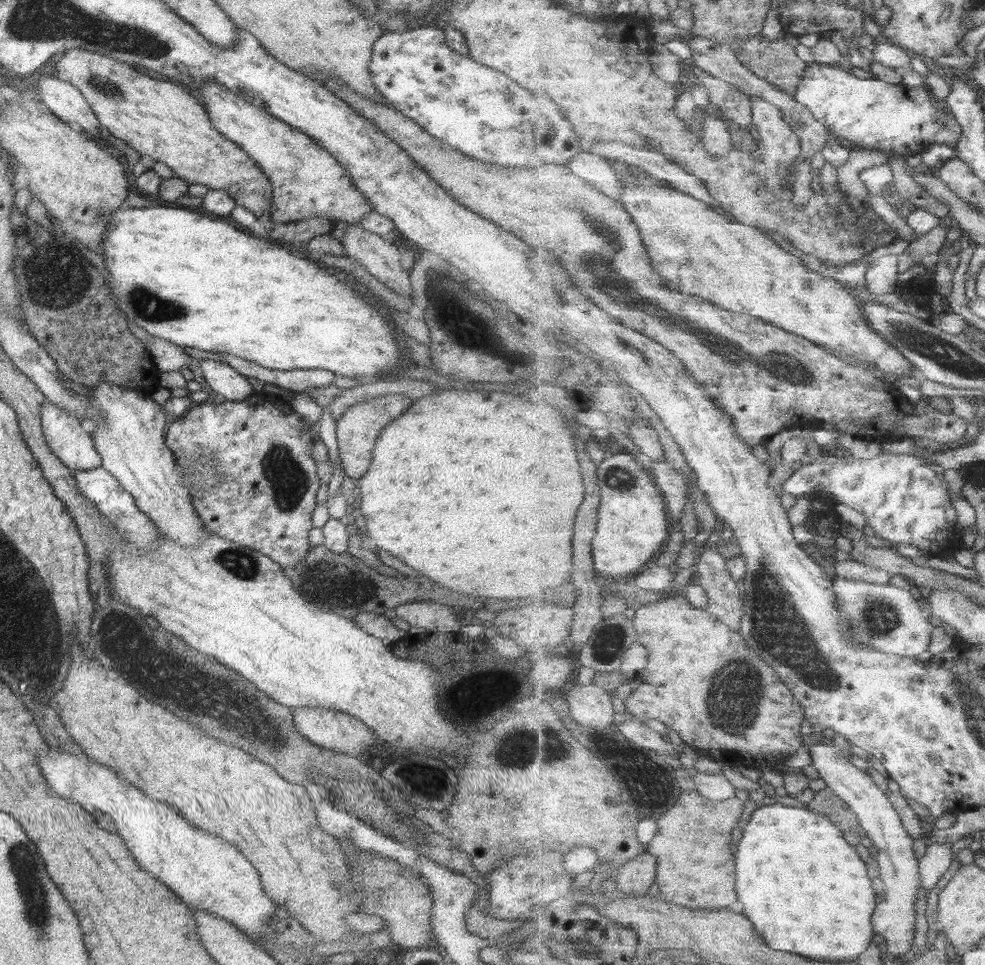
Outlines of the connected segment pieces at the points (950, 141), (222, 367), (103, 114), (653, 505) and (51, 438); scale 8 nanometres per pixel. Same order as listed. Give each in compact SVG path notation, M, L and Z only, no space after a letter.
M813 62L809 64L806 68L806 72L801 79L801 82L798 84L797 92L794 94L794 97L801 103L803 106L806 106L812 113L813 116L818 120L821 121L823 124L826 124L830 130L832 130L833 134L837 136L842 136L843 138L848 138L851 142L854 142L856 145L860 145L861 147L870 149L870 150L877 150L883 151L885 153L894 153L897 154L899 157L907 157L913 155L915 153L920 153L925 151L931 144L933 143L941 143L946 144L950 147L957 145L962 137L962 126L955 120L954 114L950 109L950 106L946 103L946 100L940 100L937 96L934 96L934 93L930 89L931 95L933 95L933 100L937 103L936 105L931 103L931 97L929 97L929 92L925 87L922 86L905 86L905 84L897 83L897 84L890 84L887 82L883 82L881 80L870 78L870 79L861 79L857 78L857 76L853 76L853 74L845 72L845 70L841 70L839 67L834 67L833 65L824 65L821 63Z
M198 359L196 367L201 370L211 390L225 398L225 401L241 401L252 394L252 387L247 378L237 374L236 370L223 362Z
M81 48L63 51L48 70L59 80L76 88L90 106L102 128L107 130L111 136L122 140L143 161L165 164L172 170L173 176L181 178L188 186L201 184L207 189L226 192L234 200L235 205L252 211L253 216L263 224L263 228L273 240L286 246L289 244L303 246L308 240L331 232L333 222L321 217L285 223L275 223L270 219L272 192L268 178L243 150L213 128L208 114L199 103L195 93L182 89L173 84L171 80L168 82L155 79L149 73L144 73L134 66L116 61L98 52L81 50Z
M624 451L608 454L596 469L603 500L592 555L601 580L609 581L612 576L629 576L645 570L669 542L673 530L669 503L645 472L646 468L635 462L635 457Z
M49 402L41 407L39 418L46 446L71 472L100 466L100 456L84 424Z

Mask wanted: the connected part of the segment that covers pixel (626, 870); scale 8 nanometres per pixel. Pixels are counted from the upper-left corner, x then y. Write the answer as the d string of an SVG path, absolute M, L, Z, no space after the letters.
M643 853L623 864L614 874L618 890L629 896L645 896L656 883L659 861L650 853Z

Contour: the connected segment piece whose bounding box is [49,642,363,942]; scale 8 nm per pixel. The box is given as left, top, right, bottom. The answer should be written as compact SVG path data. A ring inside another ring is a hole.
M77 642L71 646L71 670L65 678L65 684L56 690L56 693L50 698L49 705L54 707L59 714L60 722L66 730L66 734L69 734L73 738L74 742L80 746L82 754L87 758L90 758L93 762L98 762L103 766L106 766L109 770L112 770L121 780L124 780L127 784L134 786L139 792L142 792L147 798L153 800L159 800L160 802L167 802L168 805L178 812L182 819L200 828L209 834L214 834L229 842L231 846L235 846L239 850L239 854L243 854L247 858L247 862L251 862L251 866L257 870L259 874L259 880L261 880L261 886L265 890L265 894L271 898L271 902L275 902L278 908L284 908L288 911L291 918L295 918L295 921L309 932L313 938L317 938L319 941L339 941L348 938L348 936L363 935L351 930L343 918L346 918L348 914L352 912L360 912L362 910L363 898L351 888L351 884L347 882L347 869L345 859L343 856L342 848L339 842L332 836L326 834L317 826L314 813L314 805L309 799L308 793L305 787L297 784L288 783L283 780L268 764L259 762L251 755L243 752L240 748L223 744L216 738L209 738L206 734L203 734L196 726L185 722L178 713L165 710L163 707L155 706L153 702L145 700L141 694L137 694L125 680L119 678L119 674L115 670L105 670L101 668L97 662L89 662L79 650L77 650ZM273 868L287 868L291 872L273 872Z

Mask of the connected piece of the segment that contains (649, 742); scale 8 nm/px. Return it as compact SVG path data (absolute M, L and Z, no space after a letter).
M637 718L625 719L616 729L641 748L657 751L664 757L673 756L679 758L680 756L676 747L663 738L663 734L659 734L659 732L655 732L655 730L646 726L643 720L638 721Z

